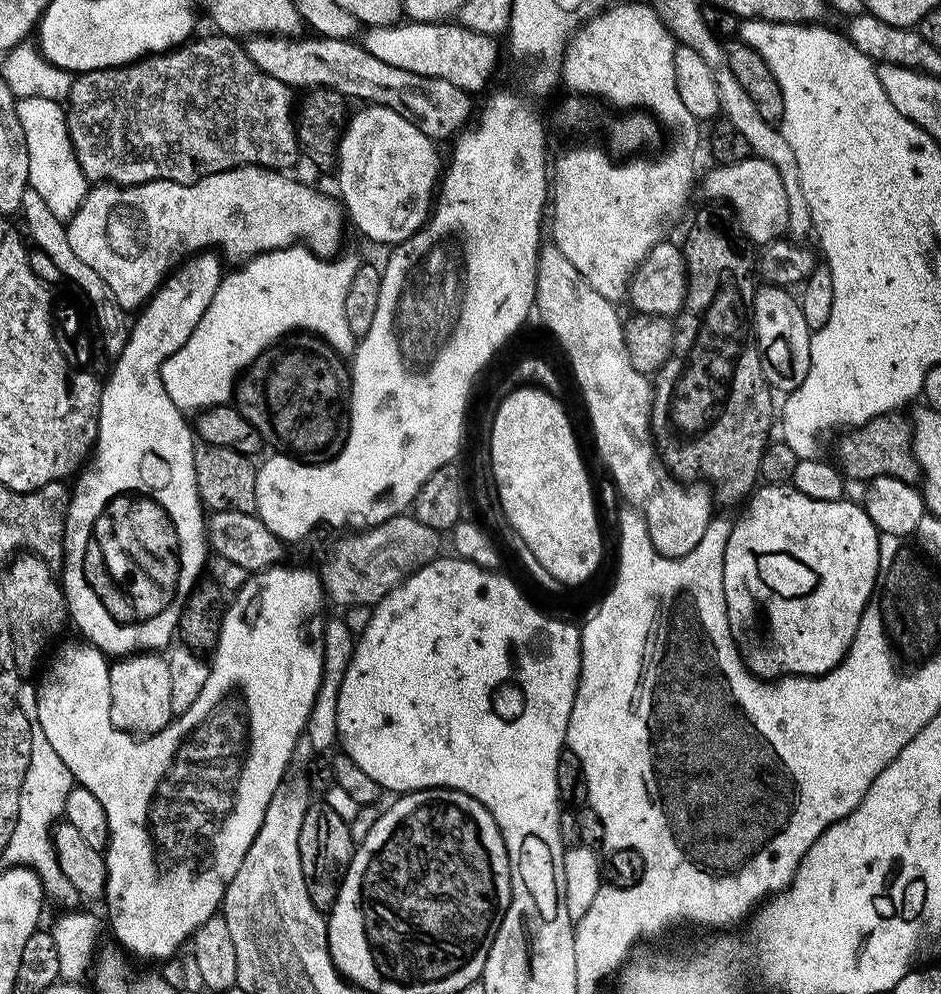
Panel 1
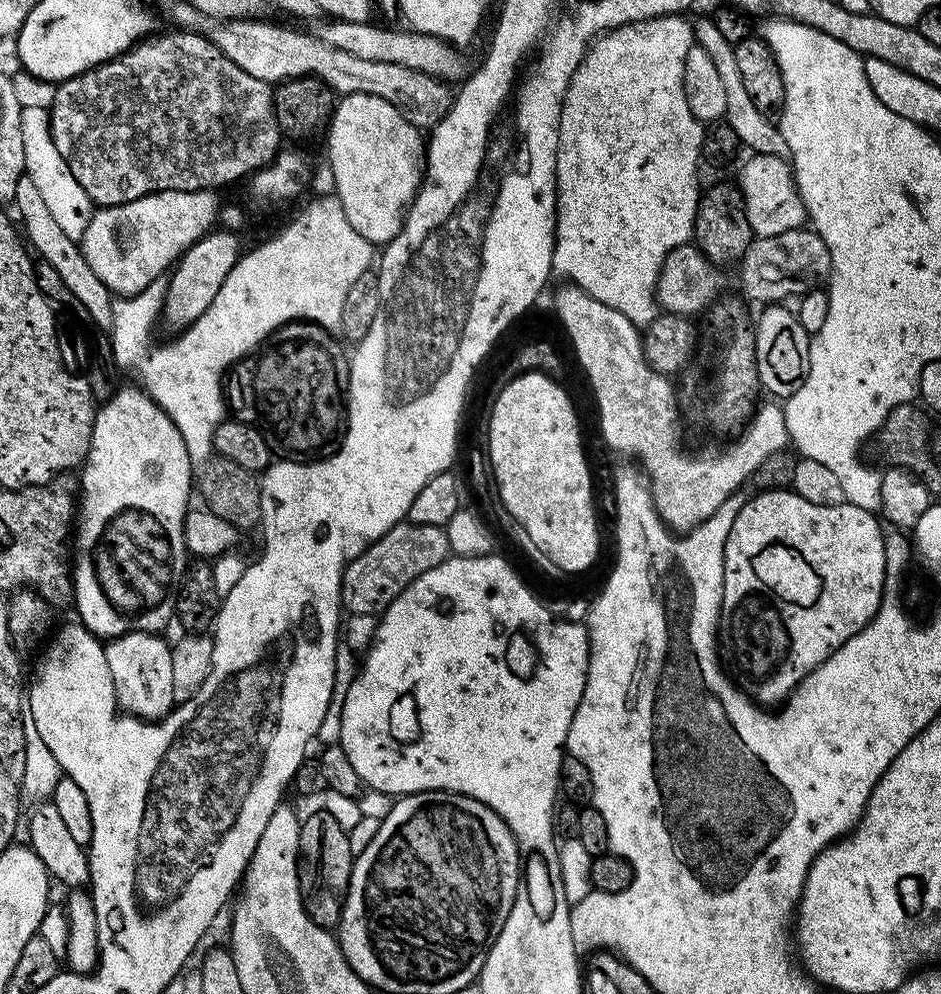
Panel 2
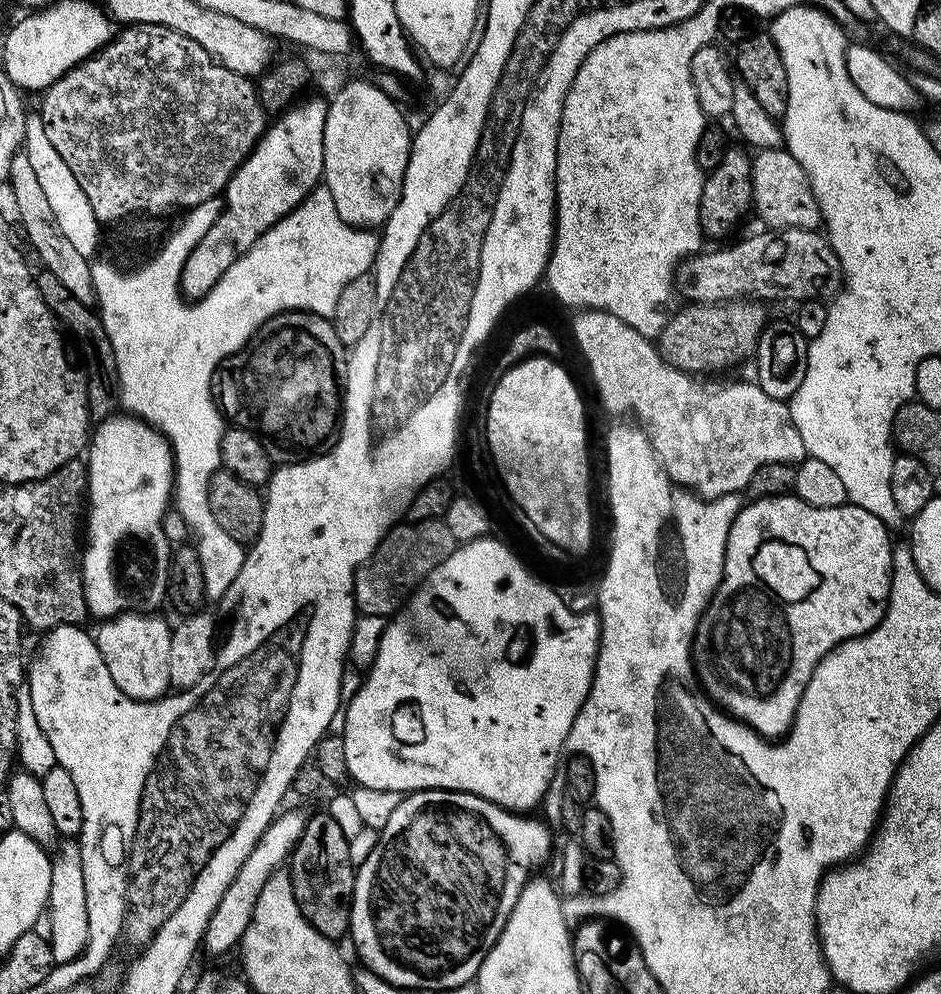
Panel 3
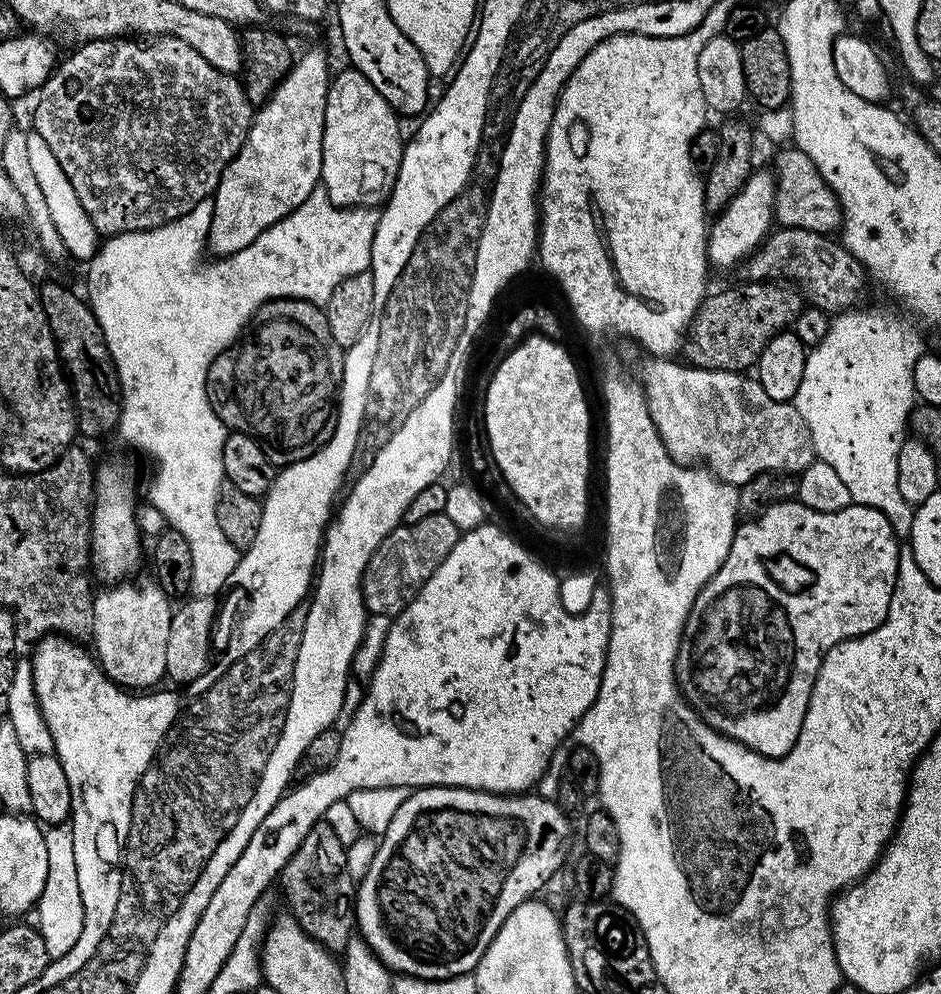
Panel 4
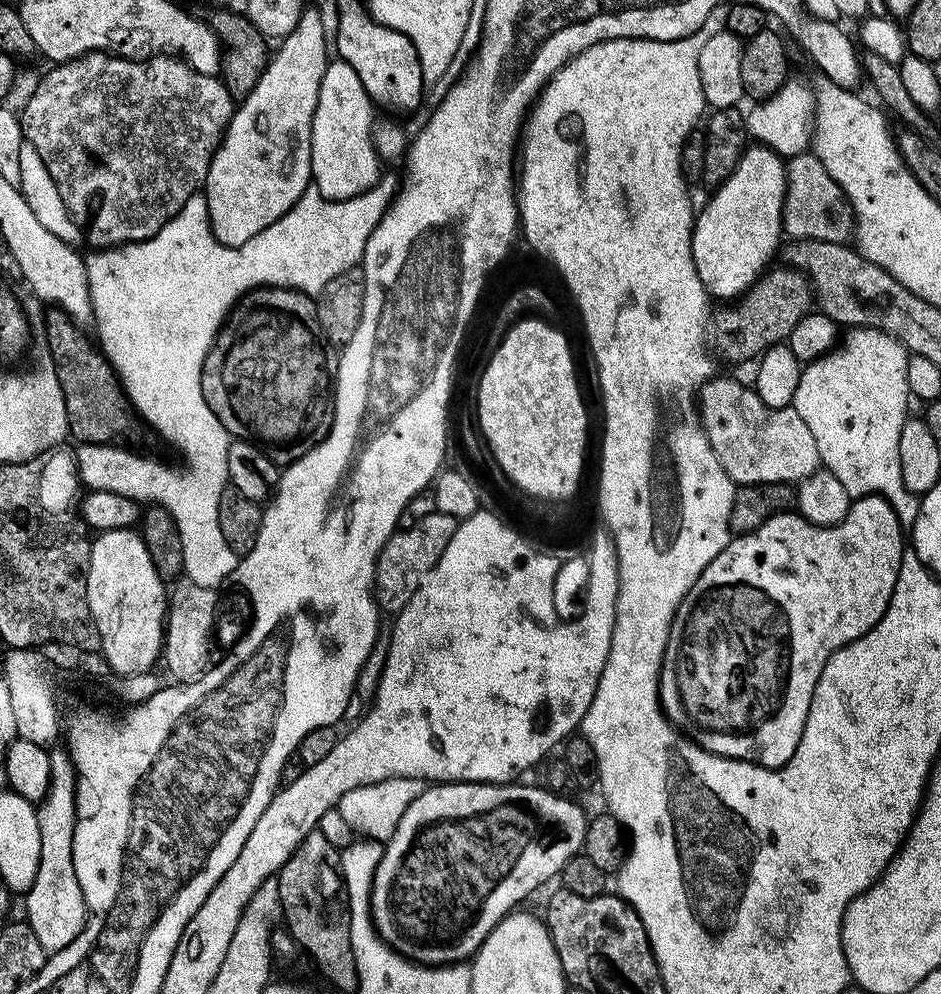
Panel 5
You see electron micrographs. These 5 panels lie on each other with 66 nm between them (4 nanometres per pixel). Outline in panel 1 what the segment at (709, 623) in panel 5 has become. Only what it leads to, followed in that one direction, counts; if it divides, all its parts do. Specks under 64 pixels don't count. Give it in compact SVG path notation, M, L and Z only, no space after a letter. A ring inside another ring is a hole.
M764 484L757 487L743 508L744 513L741 514L740 521L737 519L733 523L732 533L726 542L726 554L724 555L726 614L740 657L744 659L744 664L755 676L769 682L781 676L824 676L828 672L832 672L844 660L844 655L847 654L849 646L856 638L858 622L864 611L870 607L871 600L868 599L871 598L875 588L877 591L878 581L882 576L880 559L878 558L880 533L876 531L868 512L859 503L848 498L834 502L818 502L818 498L806 498L806 494L802 494L797 488L786 484Z

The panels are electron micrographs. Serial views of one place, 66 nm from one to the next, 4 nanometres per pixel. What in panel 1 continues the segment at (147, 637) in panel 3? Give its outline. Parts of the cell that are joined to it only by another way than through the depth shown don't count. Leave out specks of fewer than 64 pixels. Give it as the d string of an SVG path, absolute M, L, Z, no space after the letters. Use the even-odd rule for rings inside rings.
M137 652L117 659L109 667L110 722L123 732L151 734L161 732L174 718L170 706L170 666L163 655Z

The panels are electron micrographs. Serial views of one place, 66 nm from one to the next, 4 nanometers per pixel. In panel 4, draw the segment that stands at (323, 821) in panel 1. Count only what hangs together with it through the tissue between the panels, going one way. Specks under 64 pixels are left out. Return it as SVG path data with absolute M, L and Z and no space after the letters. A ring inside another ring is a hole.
M325 822L316 824L302 846L294 850L290 862L280 871L279 887L284 887L287 911L298 922L300 929L314 942L333 954L343 953L354 935L354 881L348 873L348 850L341 833L335 832Z

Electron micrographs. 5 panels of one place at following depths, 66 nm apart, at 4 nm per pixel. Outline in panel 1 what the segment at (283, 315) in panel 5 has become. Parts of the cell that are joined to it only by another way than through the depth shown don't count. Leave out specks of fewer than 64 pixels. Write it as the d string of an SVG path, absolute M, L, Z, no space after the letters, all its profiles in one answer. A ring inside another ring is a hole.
M289 334L283 340L273 344L253 364L249 364L244 369L234 389L234 407L242 413L246 418L246 422L250 422L254 426L254 430L258 430L261 441L265 445L273 444L276 447L273 449L279 450L281 453L287 454L289 457L295 458L297 461L305 464L323 464L325 460L333 460L344 449L346 446L346 438L348 437L350 418L352 417L351 402L352 378L349 365L345 363L340 353L331 348L325 340L321 340L319 336L313 336L311 334Z

